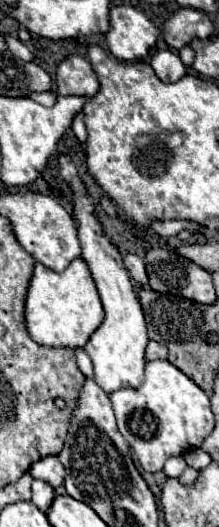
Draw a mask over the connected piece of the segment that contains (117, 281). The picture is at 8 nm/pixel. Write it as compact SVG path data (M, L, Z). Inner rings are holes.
M62 155L58 159L58 169L60 169L60 175L74 189L74 213L76 213L76 221L78 221L78 239L82 245L82 259L88 263L88 267L92 271L94 283L98 287L98 295L100 295L104 311L106 311L106 319L90 335L90 339L84 347L92 359L92 365L94 365L92 379L104 389L104 393L114 393L124 387L140 387L144 381L144 365L146 365L144 349L148 345L148 335L146 335L146 321L144 321L144 313L142 313L138 295L132 289L128 271L122 263L118 249L104 235L102 225L98 223L98 219L94 215L94 205L86 193L84 183L78 177L78 171L76 171L72 159L68 155Z

